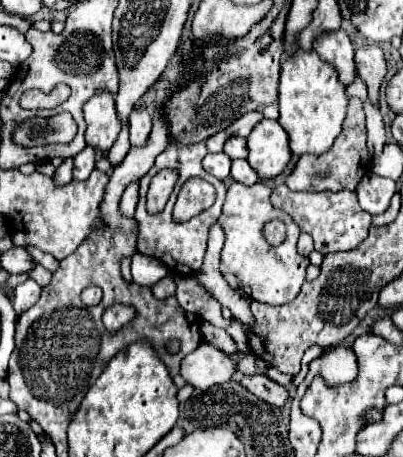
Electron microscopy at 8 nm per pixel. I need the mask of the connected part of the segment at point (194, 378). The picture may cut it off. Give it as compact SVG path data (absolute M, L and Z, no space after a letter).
M201 343L181 361L181 377L201 391L229 381L235 373L237 363L207 343Z

